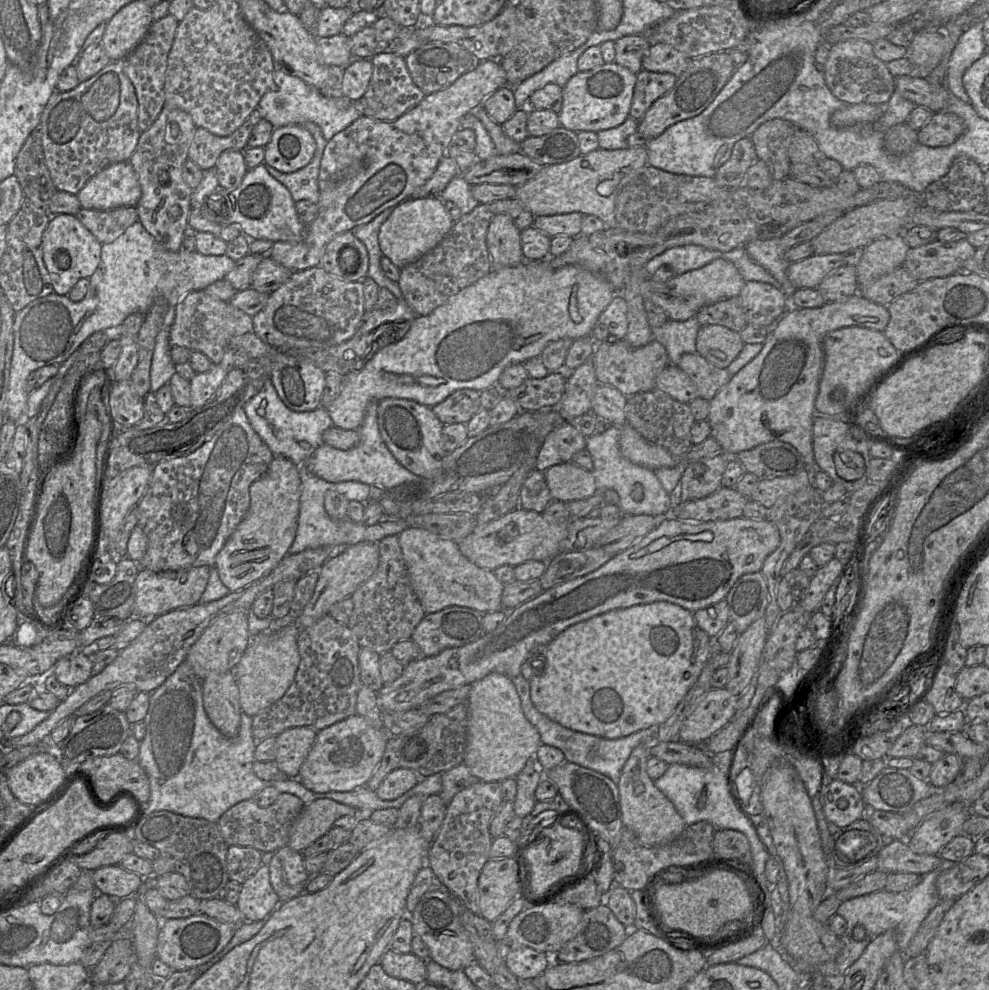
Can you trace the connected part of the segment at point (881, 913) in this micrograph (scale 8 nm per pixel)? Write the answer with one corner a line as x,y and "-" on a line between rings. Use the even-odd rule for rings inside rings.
935,869
922,874
920,882
906,891
880,890
843,901
837,909
837,913
847,921
847,929
844,935
852,936
856,925
862,925
866,930
866,935
872,937
892,930
896,934
898,949
903,952
907,951
907,947
922,921
931,909
941,901
936,889
936,880
942,870

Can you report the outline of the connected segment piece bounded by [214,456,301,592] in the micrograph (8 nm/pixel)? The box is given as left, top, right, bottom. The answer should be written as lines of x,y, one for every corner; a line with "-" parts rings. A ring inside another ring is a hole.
274,456
267,472
250,486
250,508
223,548
214,566
230,592
241,591
265,576
288,553
296,535
300,509
301,480
294,463

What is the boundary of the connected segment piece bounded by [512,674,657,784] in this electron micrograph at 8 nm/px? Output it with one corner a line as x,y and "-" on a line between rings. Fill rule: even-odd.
519,674
512,680
521,700
523,713
526,719
537,729
541,743
560,749
566,761
595,770
607,776
616,784
632,750
641,743
653,743
656,741
657,727
649,727
616,739
602,738
565,728
536,709
531,698
530,681
528,679

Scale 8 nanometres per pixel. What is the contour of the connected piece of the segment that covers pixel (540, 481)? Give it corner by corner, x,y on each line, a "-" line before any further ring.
533,470
520,490
519,507
524,510
542,513
552,501
544,472

